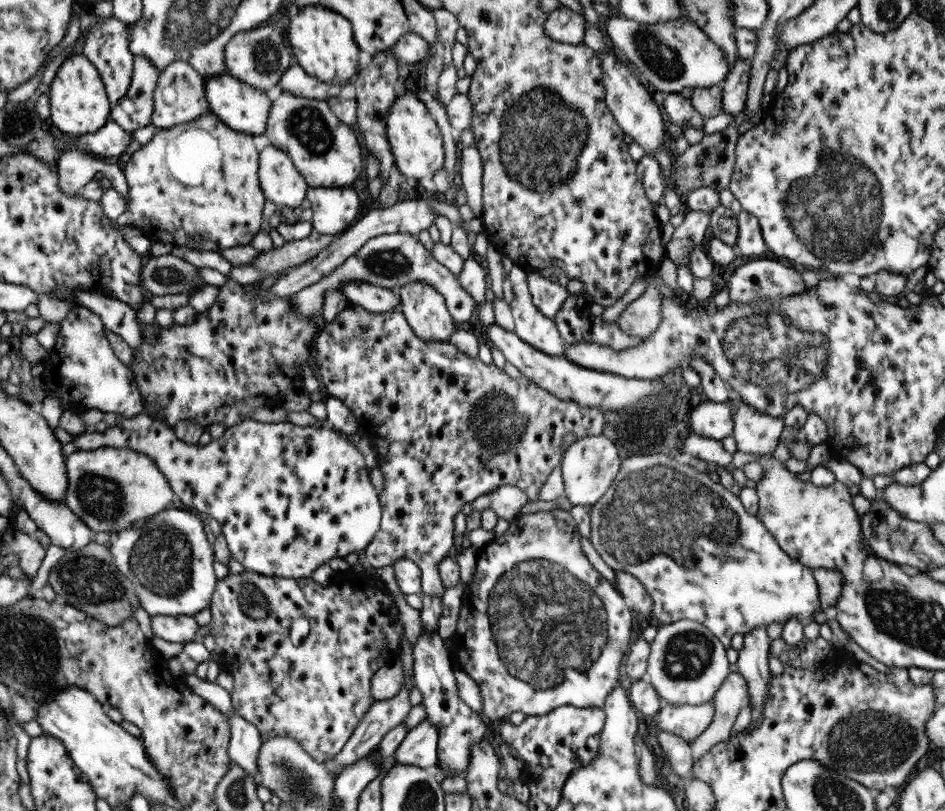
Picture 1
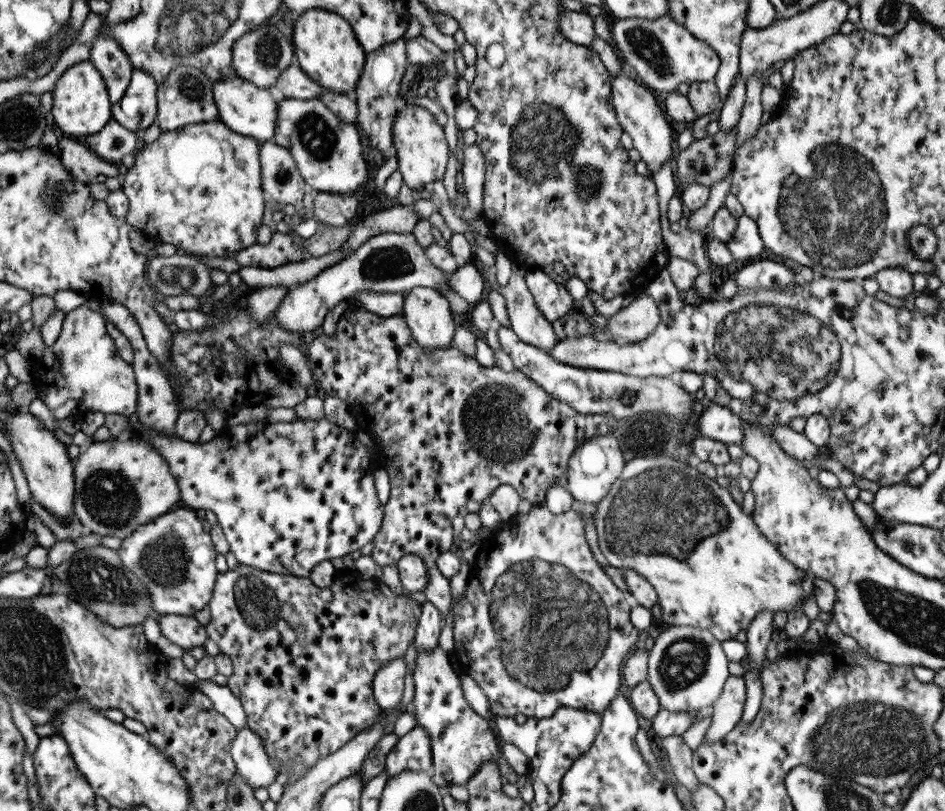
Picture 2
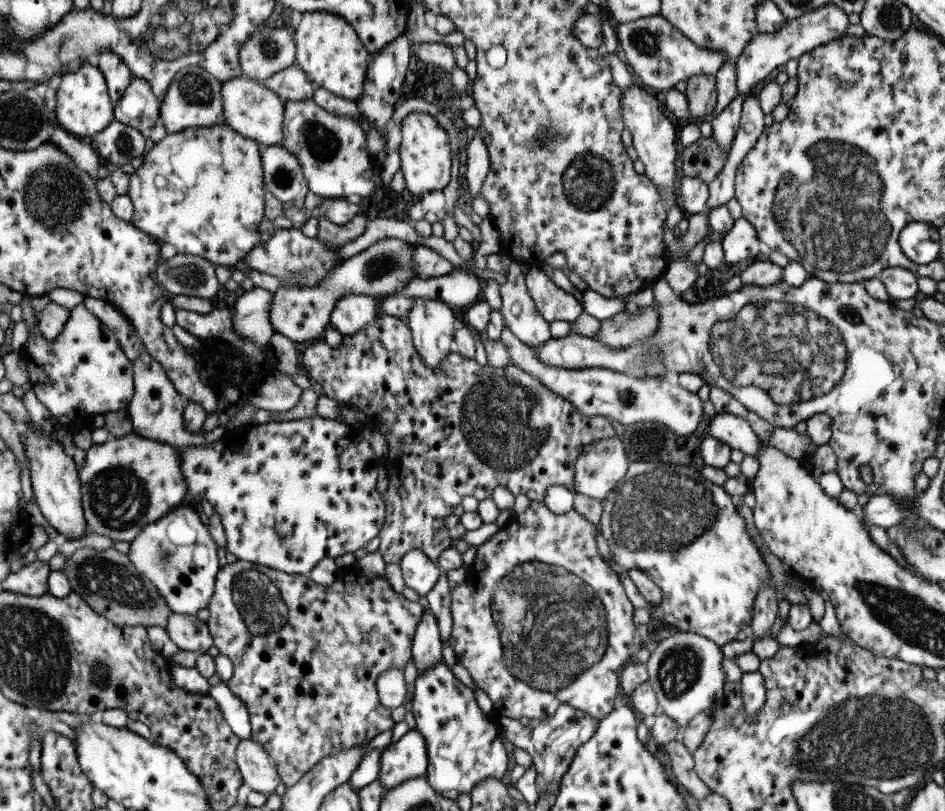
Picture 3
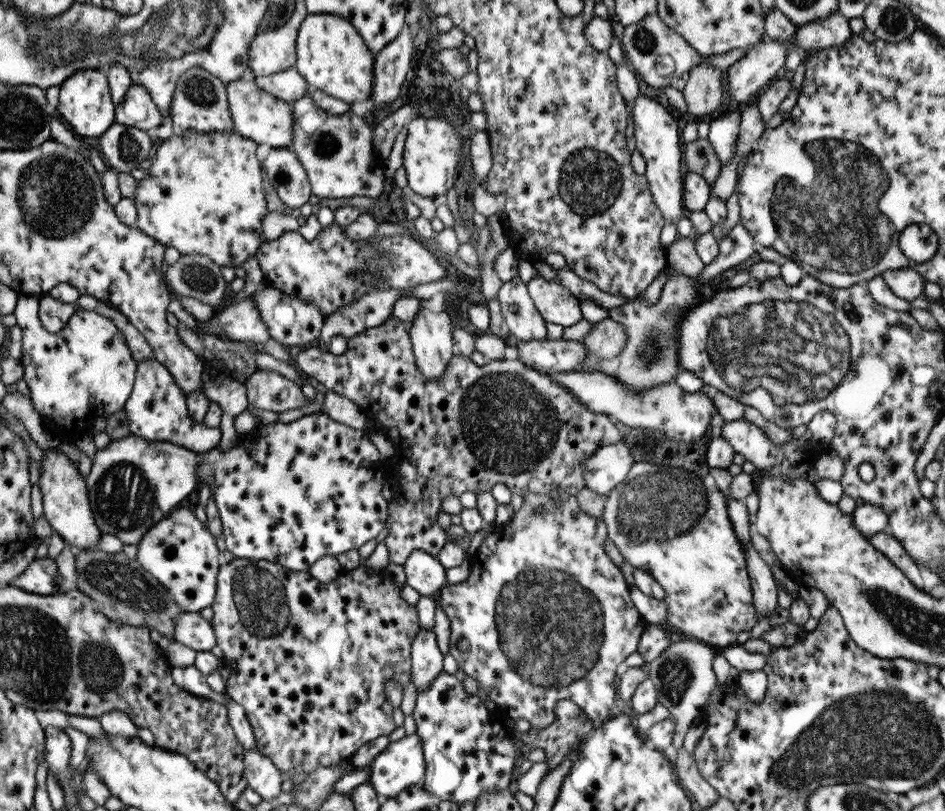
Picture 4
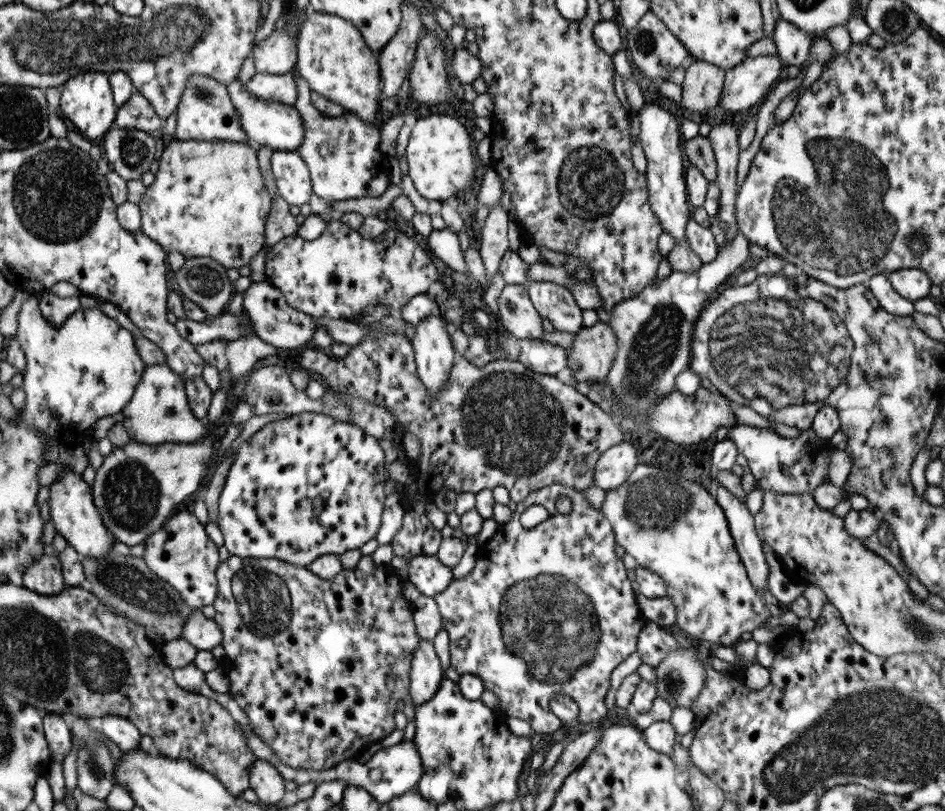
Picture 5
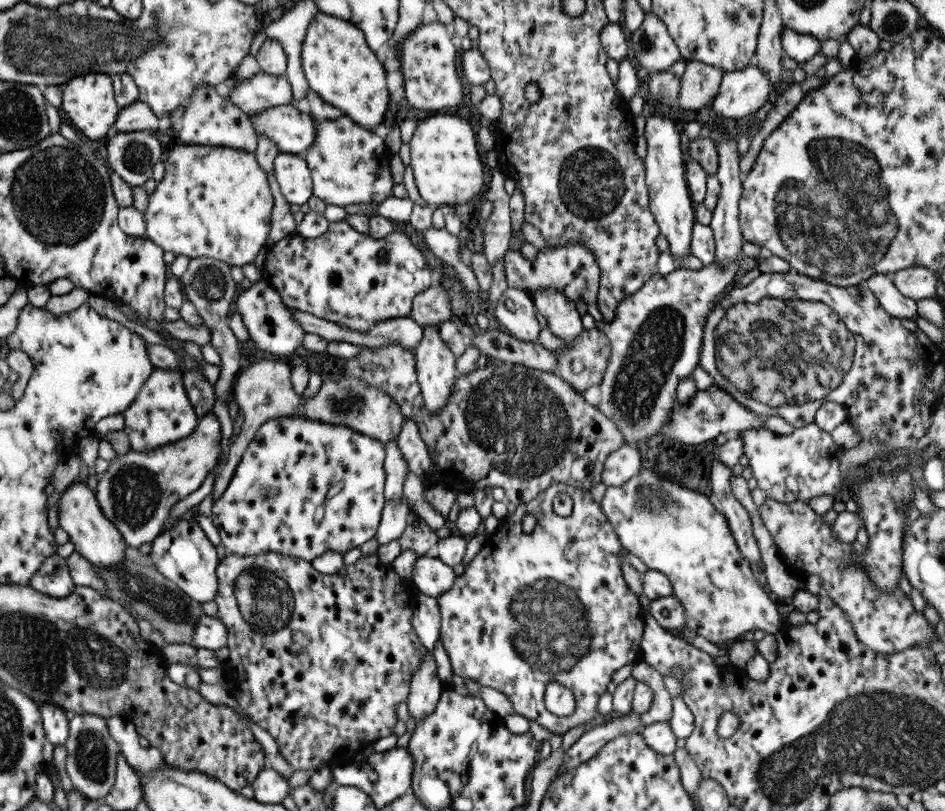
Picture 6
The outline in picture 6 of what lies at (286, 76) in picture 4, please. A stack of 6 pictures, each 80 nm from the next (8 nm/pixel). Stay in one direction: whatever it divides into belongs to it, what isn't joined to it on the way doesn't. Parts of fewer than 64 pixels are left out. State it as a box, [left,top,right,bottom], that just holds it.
[227,73,293,116]

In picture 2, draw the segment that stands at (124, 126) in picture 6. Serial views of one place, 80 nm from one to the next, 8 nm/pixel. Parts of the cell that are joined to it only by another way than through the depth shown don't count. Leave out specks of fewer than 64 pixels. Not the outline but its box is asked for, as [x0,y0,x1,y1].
[111,71,156,132]

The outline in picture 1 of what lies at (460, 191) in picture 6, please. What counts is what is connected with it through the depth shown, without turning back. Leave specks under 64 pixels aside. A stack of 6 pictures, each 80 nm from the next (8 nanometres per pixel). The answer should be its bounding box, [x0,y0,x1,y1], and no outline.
[385,92,443,181]

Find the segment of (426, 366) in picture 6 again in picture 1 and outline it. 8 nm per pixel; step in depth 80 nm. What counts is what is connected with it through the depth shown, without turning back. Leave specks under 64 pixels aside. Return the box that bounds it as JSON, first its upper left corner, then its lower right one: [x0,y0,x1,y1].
[400,281,455,341]

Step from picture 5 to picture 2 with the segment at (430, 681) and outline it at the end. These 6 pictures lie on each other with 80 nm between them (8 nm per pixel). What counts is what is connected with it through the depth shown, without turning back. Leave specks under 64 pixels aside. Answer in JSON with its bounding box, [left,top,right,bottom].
[414,599,442,651]

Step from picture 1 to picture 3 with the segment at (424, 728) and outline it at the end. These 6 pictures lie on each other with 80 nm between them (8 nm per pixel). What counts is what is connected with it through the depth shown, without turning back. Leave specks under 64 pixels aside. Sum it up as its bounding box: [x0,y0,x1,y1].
[377,728,427,792]

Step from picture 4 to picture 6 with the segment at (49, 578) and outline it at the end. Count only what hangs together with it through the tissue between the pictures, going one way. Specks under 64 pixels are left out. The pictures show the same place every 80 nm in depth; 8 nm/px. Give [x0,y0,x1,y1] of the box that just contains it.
[28,555,75,598]

